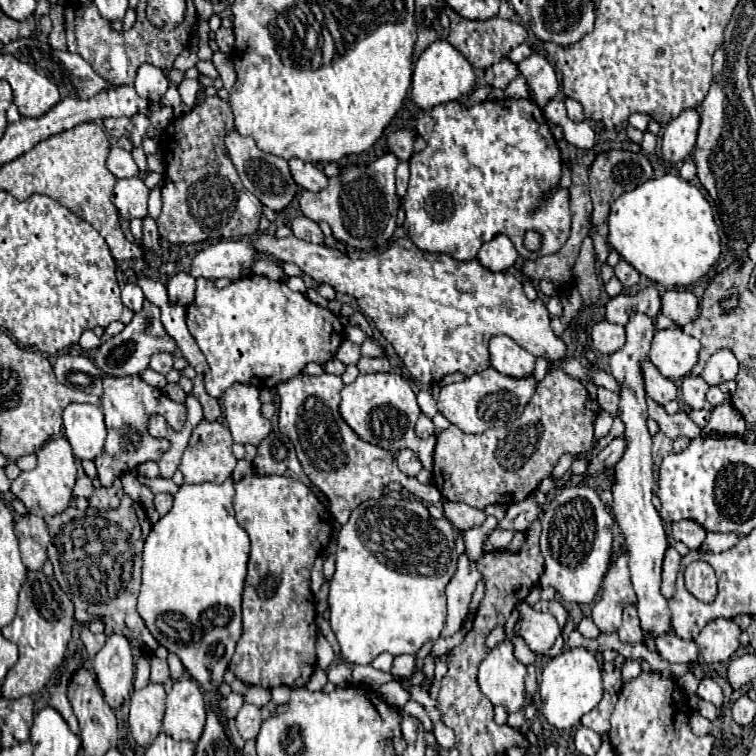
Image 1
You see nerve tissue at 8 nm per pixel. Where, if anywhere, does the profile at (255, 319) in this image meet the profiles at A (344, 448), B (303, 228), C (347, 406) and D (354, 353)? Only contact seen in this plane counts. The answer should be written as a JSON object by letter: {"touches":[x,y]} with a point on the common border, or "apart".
{"A":{"touches":[289,379]},"B":"apart","C":"apart","D":{"touches":[338,347]}}

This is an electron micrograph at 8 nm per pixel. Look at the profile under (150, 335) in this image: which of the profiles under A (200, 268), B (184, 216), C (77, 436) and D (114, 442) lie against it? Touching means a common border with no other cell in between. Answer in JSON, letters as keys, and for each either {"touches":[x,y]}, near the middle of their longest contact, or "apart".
{"A":"apart","B":"apart","C":"apart","D":{"touches":[121,375]}}

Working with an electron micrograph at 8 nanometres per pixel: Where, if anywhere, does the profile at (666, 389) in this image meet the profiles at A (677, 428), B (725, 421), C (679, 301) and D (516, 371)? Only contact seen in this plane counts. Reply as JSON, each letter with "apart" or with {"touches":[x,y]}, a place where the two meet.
{"A":{"touches":[654,401]},"B":"apart","C":"apart","D":"apart"}

